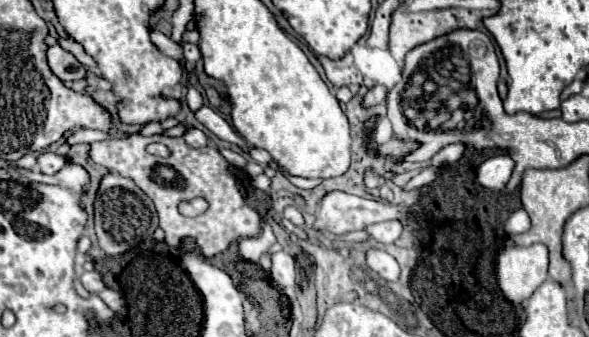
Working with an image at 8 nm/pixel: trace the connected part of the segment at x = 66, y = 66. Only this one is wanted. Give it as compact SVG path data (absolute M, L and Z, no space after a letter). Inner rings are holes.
M52 45L48 49L48 65L64 83L72 83L76 79L86 79L86 67L60 45Z

